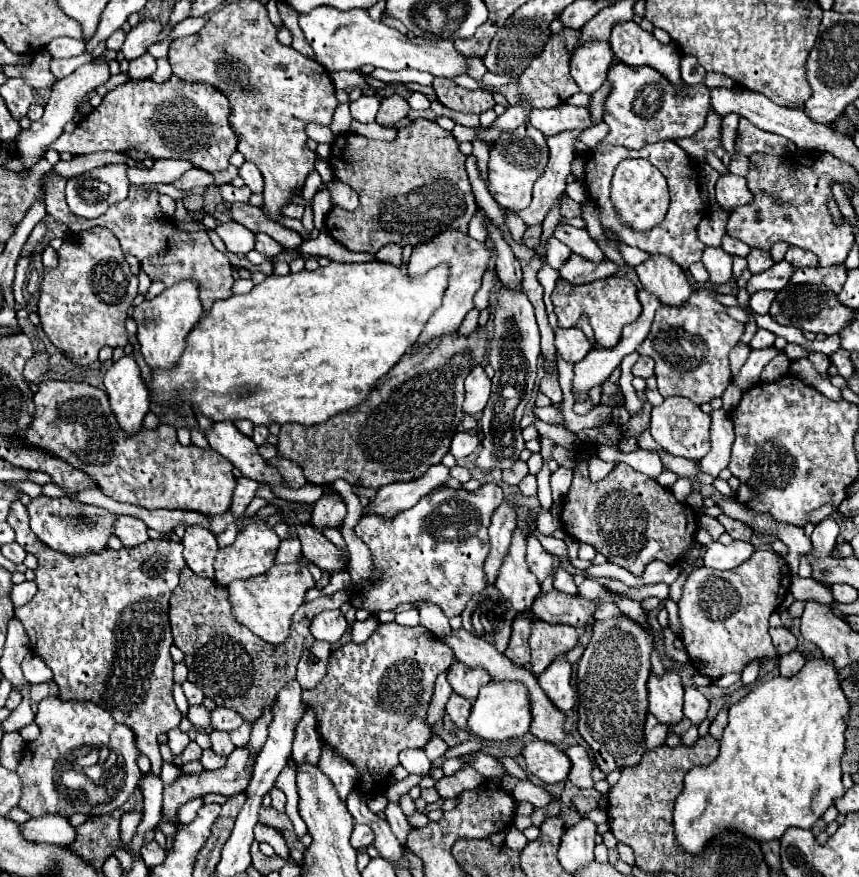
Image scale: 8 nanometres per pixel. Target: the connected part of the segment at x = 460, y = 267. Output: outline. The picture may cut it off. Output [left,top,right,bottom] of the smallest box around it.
[407,232,493,352]

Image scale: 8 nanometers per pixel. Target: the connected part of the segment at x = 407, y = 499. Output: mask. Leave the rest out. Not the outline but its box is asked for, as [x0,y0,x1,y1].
[363,464,449,516]

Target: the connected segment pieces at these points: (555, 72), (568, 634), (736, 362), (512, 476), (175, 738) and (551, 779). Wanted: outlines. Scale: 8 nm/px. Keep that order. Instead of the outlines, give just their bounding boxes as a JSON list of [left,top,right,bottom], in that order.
[[519,36,579,108],[525,610,579,676],[729,342,751,380],[503,460,529,484],[169,728,189,756],[523,740,569,784]]

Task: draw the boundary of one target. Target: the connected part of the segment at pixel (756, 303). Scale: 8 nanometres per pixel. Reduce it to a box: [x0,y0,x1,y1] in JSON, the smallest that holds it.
[749,292,775,314]

